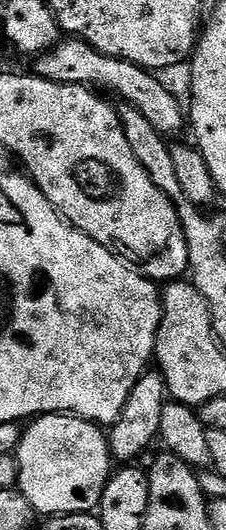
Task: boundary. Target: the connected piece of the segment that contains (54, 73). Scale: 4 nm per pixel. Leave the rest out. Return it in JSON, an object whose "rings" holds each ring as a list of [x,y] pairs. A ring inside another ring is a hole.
{"rings":[[[78,39],[60,40],[54,49],[38,54],[34,61],[34,76],[66,85],[91,86],[104,94],[116,93],[120,102],[141,111],[141,115],[145,115],[145,119],[149,119],[149,123],[153,123],[153,127],[157,127],[159,133],[172,135],[171,133],[179,133],[185,129],[185,105],[175,98],[173,90],[166,89],[155,78],[158,76],[152,70],[142,69],[140,65],[134,65],[120,57],[105,55],[89,43]]]}

